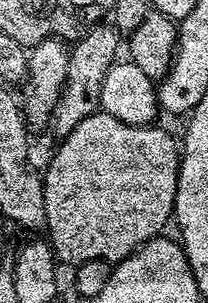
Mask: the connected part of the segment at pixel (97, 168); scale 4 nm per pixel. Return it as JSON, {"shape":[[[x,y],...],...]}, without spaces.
{"shape":[[[98,110],[83,118],[58,143],[61,145],[49,160],[49,169],[43,172],[44,227],[49,228],[47,243],[62,265],[76,266],[88,260],[126,260],[136,248],[166,231],[165,223],[168,220],[170,223],[173,216],[177,193],[179,144],[157,127],[119,122],[119,118]]]}

